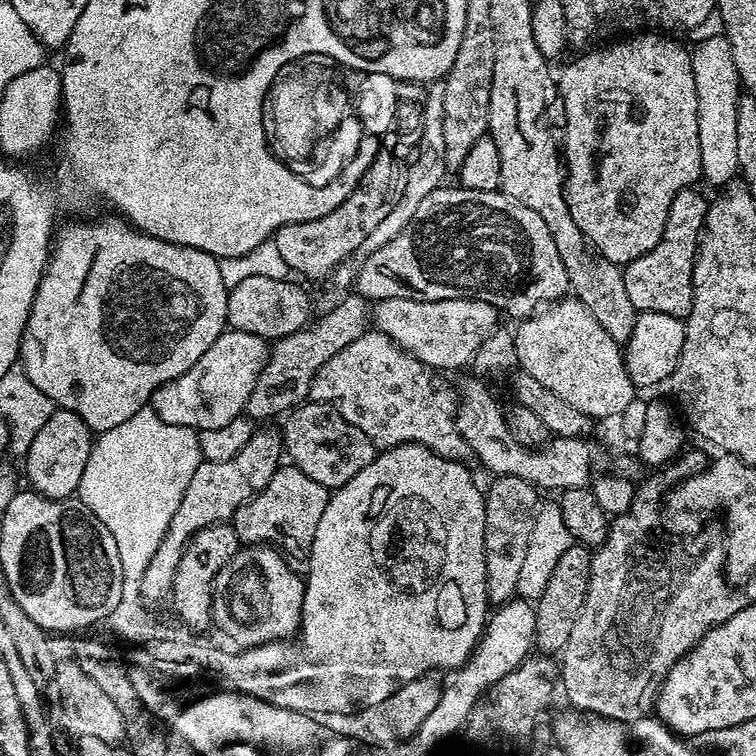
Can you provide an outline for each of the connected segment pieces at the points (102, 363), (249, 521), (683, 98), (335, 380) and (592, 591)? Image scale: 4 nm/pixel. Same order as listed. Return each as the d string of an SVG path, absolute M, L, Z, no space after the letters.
M123 218L115 219L72 224L69 228L61 227L55 233L54 247L51 249L48 265L44 267L44 277L41 278L34 294L34 302L30 306L30 314L20 343L19 359L31 382L34 382L47 398L53 400L56 408L65 408L78 414L78 418L82 418L82 422L86 422L86 426L96 434L114 430L114 426L126 422L130 414L138 414L138 410L145 408L160 385L178 378L178 374L186 374L186 370L190 370L190 366L194 366L194 362L198 362L198 358L202 358L202 354L206 354L206 350L214 346L216 339L225 332L228 322L228 289L223 286L217 257L202 250L194 250L190 246L162 242L162 238L154 238L140 232Z
M282 466L266 482L258 494L254 494L245 504L238 506L230 521L238 534L241 545L267 544L279 548L289 561L307 561L314 546L314 534L318 534L318 522L328 505L329 489L323 488L314 478L306 478L302 470L295 466Z
M656 30L632 34L577 55L580 57L573 64L566 65L564 73L559 73L558 76L558 96L561 101L564 99L564 136L562 132L562 160L566 165L564 197L570 206L574 222L578 222L578 230L582 230L582 234L593 249L610 262L621 266L634 262L634 258L642 258L642 254L658 246L662 230L666 230L666 214L670 214L670 202L674 202L674 194L678 194L684 188L693 187L697 183L696 179L699 181L702 176L702 146L698 142L698 90L694 90L692 54L687 47L684 49L676 40L679 39Z
M369 330L338 350L318 374L308 391L318 404L331 404L350 426L358 426L377 450L399 444L421 444L448 460L467 461L468 443L456 425L457 389L435 380L433 369L400 348L385 332Z
M685 451L683 455L679 457L675 462L669 463L667 467L663 470L657 471L657 476L652 476L648 481L645 482L644 485L640 484L636 489L636 497L632 499L632 505L622 513L621 516L615 517L608 525L608 537L601 542L600 546L592 552L592 561L590 562L590 582L588 583L588 589L586 590L586 602L582 602L582 610L578 614L578 622L574 622L574 630L570 630L570 638L566 642L566 646L564 647L562 653L562 659L564 659L564 665L561 663L558 668L559 675L564 676L564 692L568 695L568 700L573 709L583 710L585 713L591 714L593 716L604 716L607 720L623 720L625 722L631 722L633 720L642 720L653 715L654 709L656 707L656 698L660 695L660 688L664 685L664 679L670 674L670 670L674 665L680 661L682 657L686 655L686 653L692 649L692 647L700 642L700 639L704 637L709 628L715 628L717 624L720 624L724 620L728 620L732 617L732 613L736 611L738 607L738 601L735 600L734 597L728 593L728 588L724 585L724 580L726 581L726 540L723 535L720 536L716 532L700 532L697 536L692 536L689 540L671 540L668 536L663 536L660 533L660 504L662 508L662 501L665 499L666 490L671 489L673 486L680 483L681 480L687 480L689 476L695 476L698 472L703 472L706 467L706 459L704 460L704 456L700 452L689 452Z

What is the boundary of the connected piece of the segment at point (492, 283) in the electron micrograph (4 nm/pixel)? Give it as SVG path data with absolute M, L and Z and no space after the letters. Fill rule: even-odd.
M441 186L419 203L416 216L402 230L393 241L386 243L380 250L374 250L374 254L363 257L359 261L354 272L354 288L359 295L369 301L385 300L386 298L410 298L411 300L481 300L492 304L501 313L515 318L527 318L537 311L541 306L547 306L555 301L565 299L569 295L570 285L568 282L568 271L558 254L558 246L554 238L550 238L550 226L542 222L542 217L530 206L522 206L514 198L510 198L505 192L499 190L487 192L486 190L470 190L459 186Z

